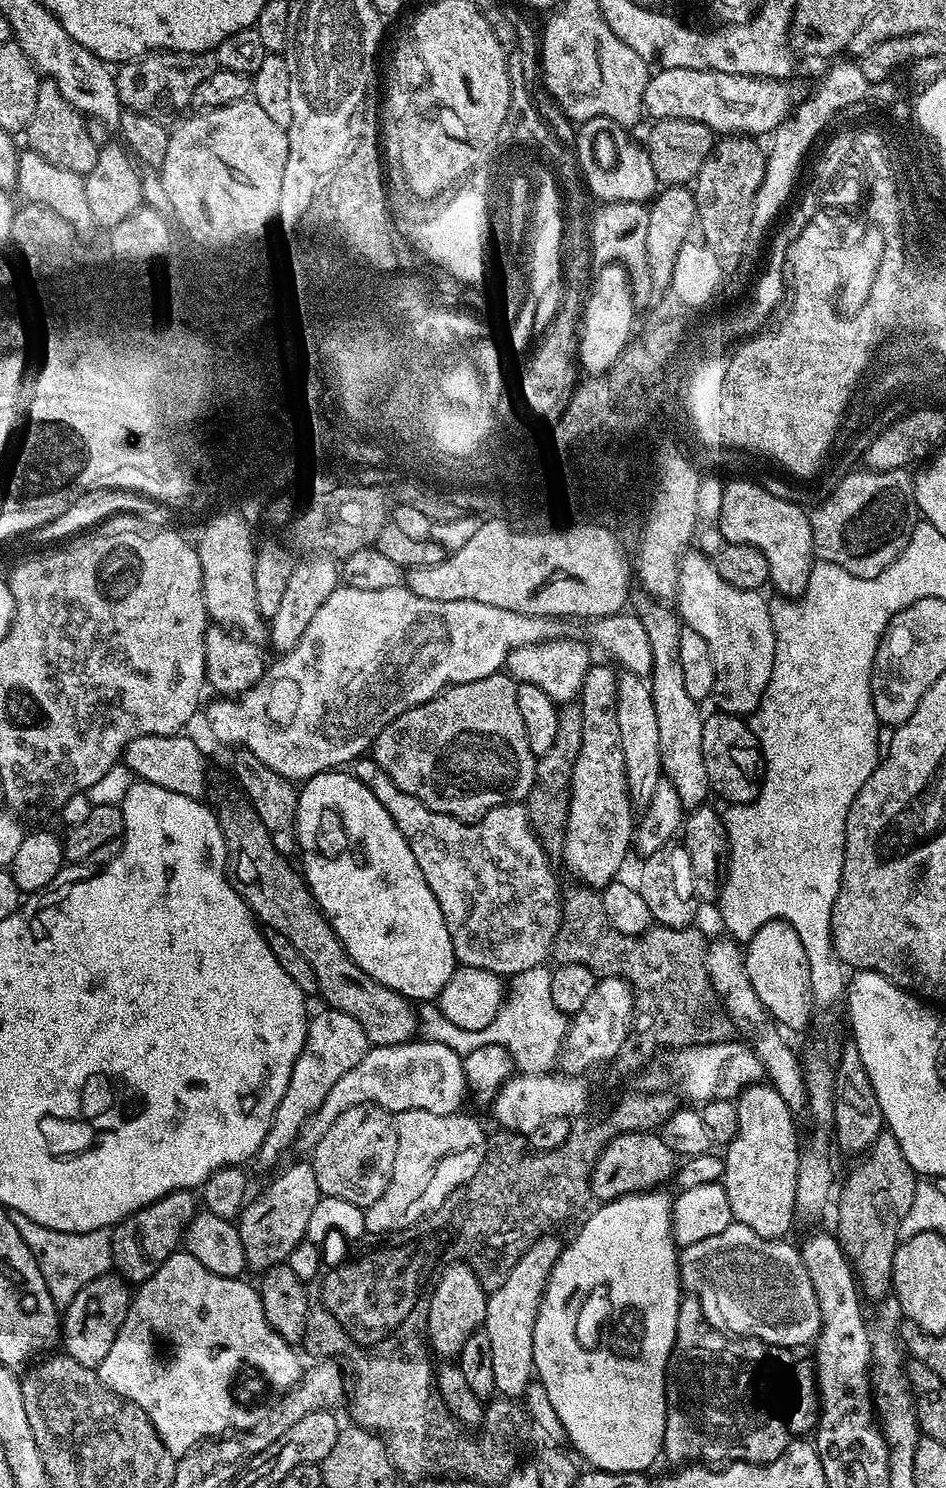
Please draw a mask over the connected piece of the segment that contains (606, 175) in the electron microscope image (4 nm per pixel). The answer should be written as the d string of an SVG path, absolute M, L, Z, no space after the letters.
M594 118L583 121L575 135L580 175L587 191L592 191L600 202L644 204L657 195L656 175L654 166L650 166L647 147L641 141L639 144L631 140L629 129L619 127L610 118Z

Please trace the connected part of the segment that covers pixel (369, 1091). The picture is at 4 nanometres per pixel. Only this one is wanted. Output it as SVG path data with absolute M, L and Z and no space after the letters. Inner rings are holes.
M413 1039L409 1043L369 1047L364 1057L326 1094L322 1106L302 1126L296 1135L295 1147L311 1150L330 1130L330 1126L350 1106L377 1104L390 1113L406 1110L430 1110L430 1114L450 1114L463 1109L464 1096L469 1095L468 1083L464 1077L464 1062L461 1053L442 1046L433 1040Z

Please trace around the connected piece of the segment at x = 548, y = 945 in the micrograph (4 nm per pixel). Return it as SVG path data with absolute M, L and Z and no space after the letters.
M371 758L357 759L354 764L354 775L356 779L361 780L368 787L370 794L374 794L374 798L378 798L378 802L382 802L382 810L386 810L386 814L390 814L396 829L402 834L402 838L406 838L406 842L414 854L414 862L418 862L418 870L422 870L422 878L426 878L426 886L430 886L430 890L442 910L442 918L446 922L446 930L450 934L450 942L454 946L454 954L461 965L492 971L494 975L501 978L511 978L522 970L541 967L545 963L544 959L547 961L551 957L552 943L560 925L562 888L556 885L556 876L552 873L551 866L548 865L549 853L540 845L540 839L532 832L532 823L528 817L528 810L523 803L503 804L494 810L490 810L485 816L480 817L479 820L465 822L455 820L452 816L447 816L441 812L430 810L425 804L418 802L418 798L406 794L406 790L398 790L398 786L394 786L391 778Z

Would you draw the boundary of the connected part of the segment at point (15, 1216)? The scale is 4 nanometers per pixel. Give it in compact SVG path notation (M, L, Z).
M13 1212L11 1218L14 1230L22 1234L22 1242L26 1242L30 1254L34 1254L34 1262L38 1262L42 1278L46 1278L46 1290L50 1290L50 1298L57 1309L65 1310L87 1283L108 1274L113 1267L111 1238L107 1231L59 1232L46 1226L38 1226L38 1222L30 1222L26 1214Z

